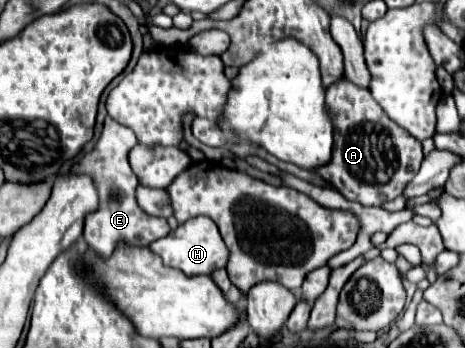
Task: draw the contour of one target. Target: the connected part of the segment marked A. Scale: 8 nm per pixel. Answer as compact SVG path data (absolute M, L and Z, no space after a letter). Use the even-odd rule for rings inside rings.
M347 77L335 81L327 89L327 105L335 109L335 143L333 155L327 165L311 169L323 181L327 181L335 191L339 191L345 199L357 201L361 205L381 207L387 201L403 195L407 183L415 177L423 149L421 143L405 133L405 129L393 125L389 117L385 117L383 109L373 101L371 93Z

